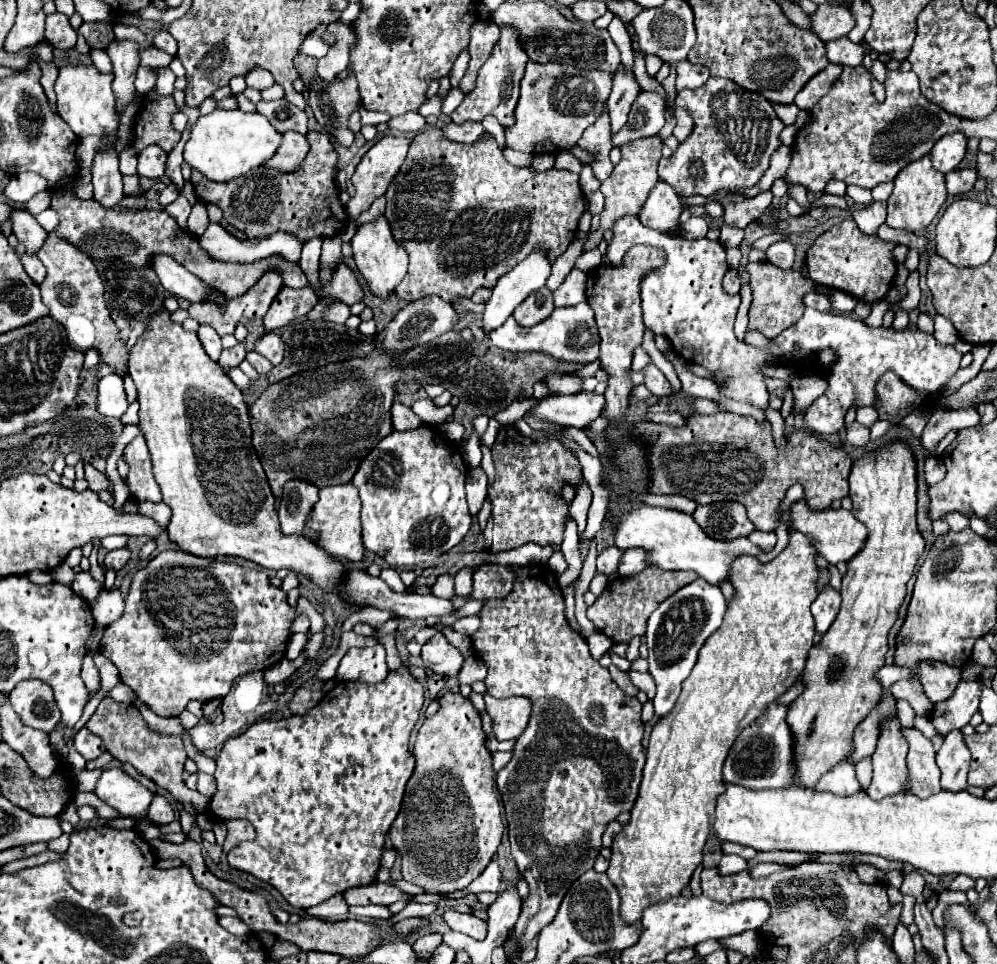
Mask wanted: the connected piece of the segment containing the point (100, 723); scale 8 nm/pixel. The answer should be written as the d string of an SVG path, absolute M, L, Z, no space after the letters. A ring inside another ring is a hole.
M106 696L100 706L96 708L94 716L88 720L86 728L94 734L100 736L106 750L120 762L128 762L132 764L140 774L148 776L152 782L156 782L158 786L166 788L174 798L178 798L184 806L188 808L198 808L200 812L206 814L206 806L208 806L208 798L200 796L198 792L192 792L186 788L184 780L182 780L182 772L184 772L184 762L188 758L184 744L180 738L174 736L160 736L156 732L150 732L138 712L138 708L134 704L124 704L124 702L116 702L110 696Z

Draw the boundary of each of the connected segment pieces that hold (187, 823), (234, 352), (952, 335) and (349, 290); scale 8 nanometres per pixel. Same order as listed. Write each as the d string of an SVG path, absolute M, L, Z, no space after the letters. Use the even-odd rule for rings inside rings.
M176 800L176 808L178 808L178 812L180 812L180 822L182 822L182 832L188 836L190 832L192 832L192 828L196 826L196 820L194 820L194 816L192 814L188 814L186 812L186 808Z
M240 342L240 344L236 344L234 348L224 350L222 356L220 356L220 360L218 360L218 364L220 364L222 368L236 368L244 358L246 358L246 350L244 350L244 344Z
M936 316L934 322L936 322L934 338L936 338L938 342L942 342L942 344L956 344L956 342L958 342L958 332L956 332L956 328L954 328L946 318Z
M340 264L338 270L334 272L334 280L332 284L328 286L322 286L324 292L328 294L328 298L338 298L338 300L344 300L346 304L354 304L354 302L360 302L362 300L362 288L352 272L352 268L347 264Z

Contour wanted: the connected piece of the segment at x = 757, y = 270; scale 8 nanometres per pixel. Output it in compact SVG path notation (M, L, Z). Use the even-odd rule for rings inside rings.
M770 262L746 264L744 270L750 276L750 288L752 288L748 330L756 330L756 332L764 334L766 338L774 340L774 336L778 336L784 328L788 328L802 316L802 312L804 312L802 298L804 298L804 294L814 292L816 282L810 278L804 278L800 274L800 270L782 270Z

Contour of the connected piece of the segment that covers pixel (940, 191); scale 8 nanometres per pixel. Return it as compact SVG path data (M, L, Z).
M930 156L908 164L896 178L894 178L894 192L888 198L888 220L886 224L892 228L902 228L910 232L924 230L938 214L940 206L946 202L946 182L944 174L934 170Z

